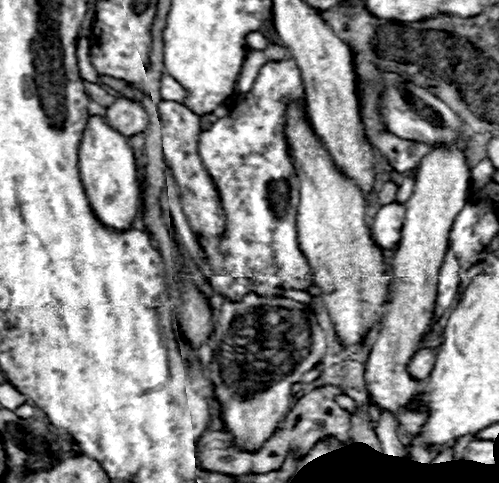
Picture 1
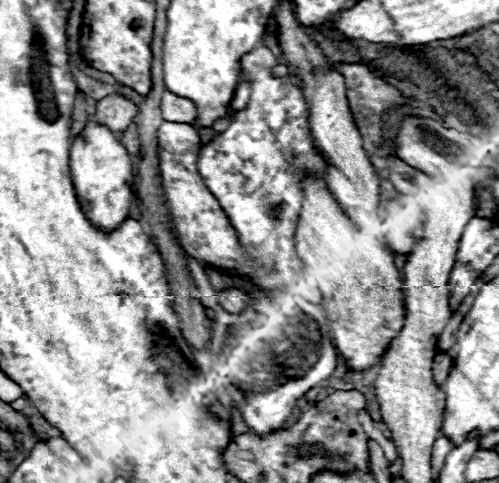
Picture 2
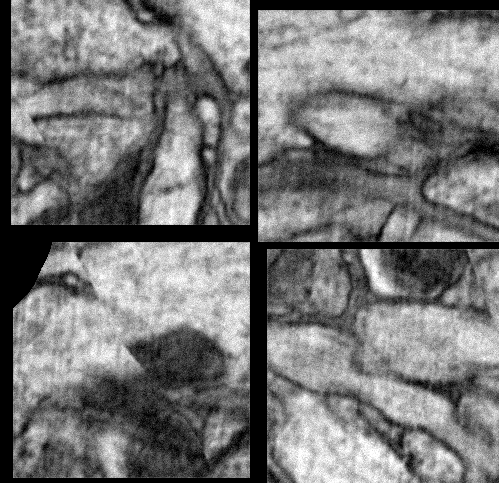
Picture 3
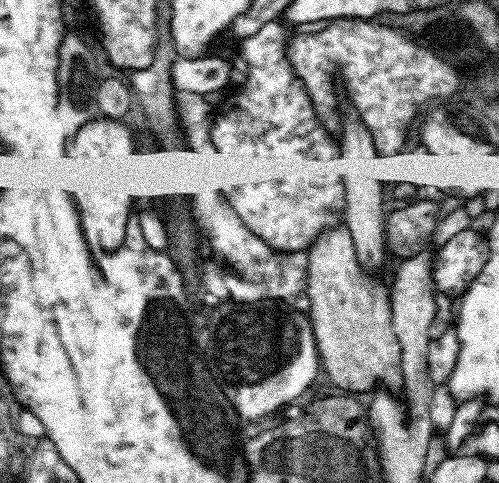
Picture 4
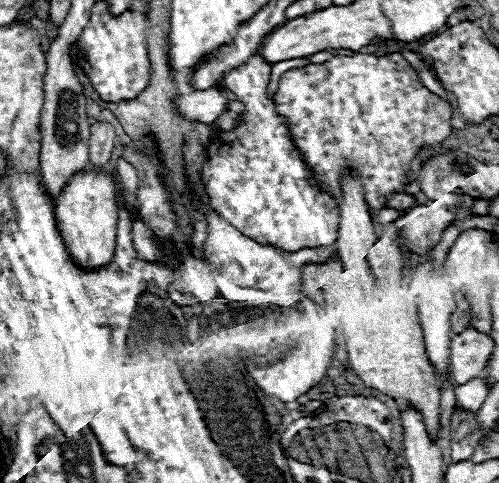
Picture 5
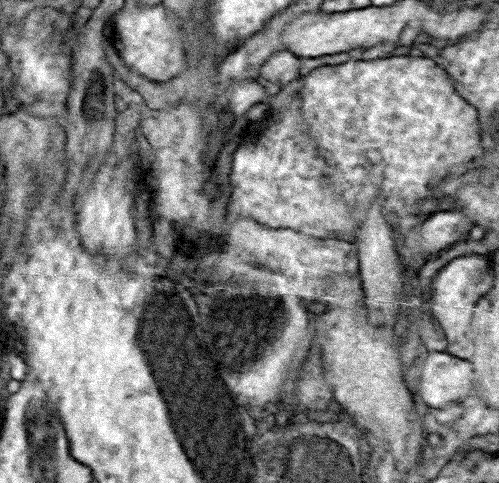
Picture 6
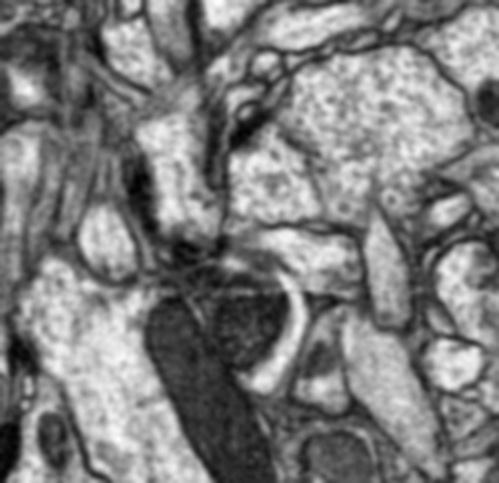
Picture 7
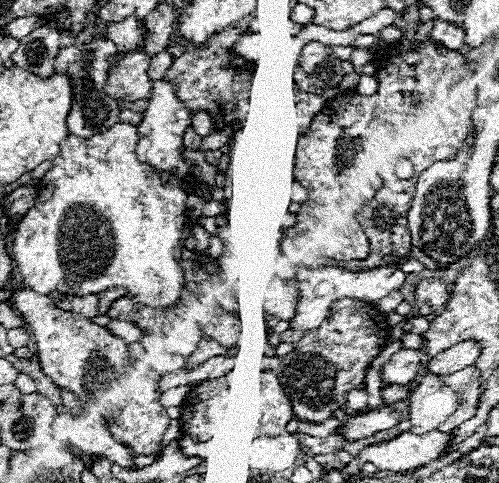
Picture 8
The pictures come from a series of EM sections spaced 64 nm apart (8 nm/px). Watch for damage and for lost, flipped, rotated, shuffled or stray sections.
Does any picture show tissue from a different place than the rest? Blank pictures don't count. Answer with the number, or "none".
8

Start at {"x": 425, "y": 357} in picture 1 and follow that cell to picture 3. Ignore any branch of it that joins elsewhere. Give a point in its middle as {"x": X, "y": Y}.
{"x": 346, "y": 407}

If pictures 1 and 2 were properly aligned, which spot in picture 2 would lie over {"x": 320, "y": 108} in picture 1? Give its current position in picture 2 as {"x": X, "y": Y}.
{"x": 316, "y": 127}

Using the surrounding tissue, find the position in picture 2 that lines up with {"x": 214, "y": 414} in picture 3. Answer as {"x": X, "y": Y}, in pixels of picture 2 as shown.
{"x": 207, "y": 301}

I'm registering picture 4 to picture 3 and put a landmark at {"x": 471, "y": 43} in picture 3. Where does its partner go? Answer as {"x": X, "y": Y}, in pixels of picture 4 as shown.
{"x": 0, "y": 95}

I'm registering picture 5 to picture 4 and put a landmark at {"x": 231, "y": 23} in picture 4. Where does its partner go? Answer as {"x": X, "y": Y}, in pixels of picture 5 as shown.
{"x": 219, "y": 56}

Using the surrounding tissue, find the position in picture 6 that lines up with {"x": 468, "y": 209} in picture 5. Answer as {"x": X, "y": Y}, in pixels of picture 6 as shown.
{"x": 465, "y": 232}

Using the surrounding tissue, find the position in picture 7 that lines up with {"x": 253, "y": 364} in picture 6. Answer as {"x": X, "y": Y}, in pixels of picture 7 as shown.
{"x": 262, "y": 363}

